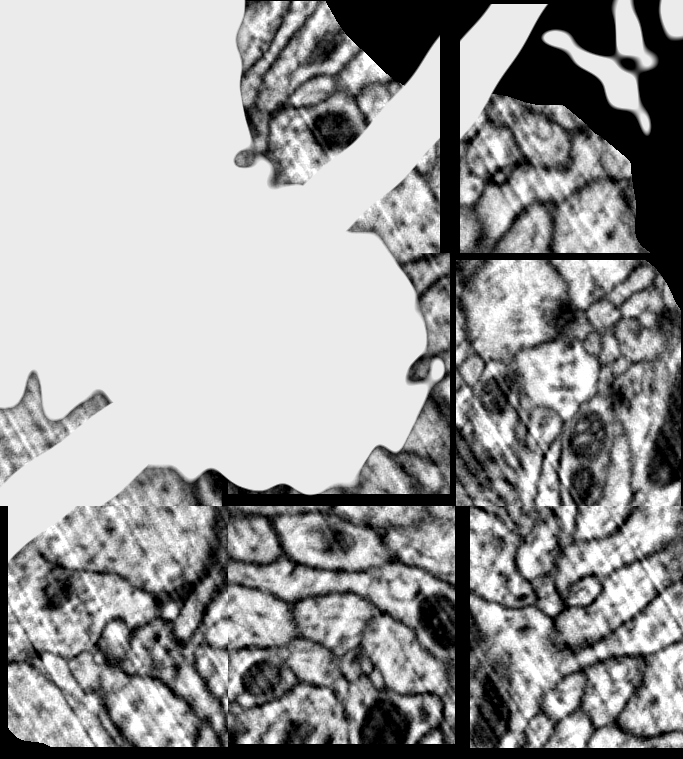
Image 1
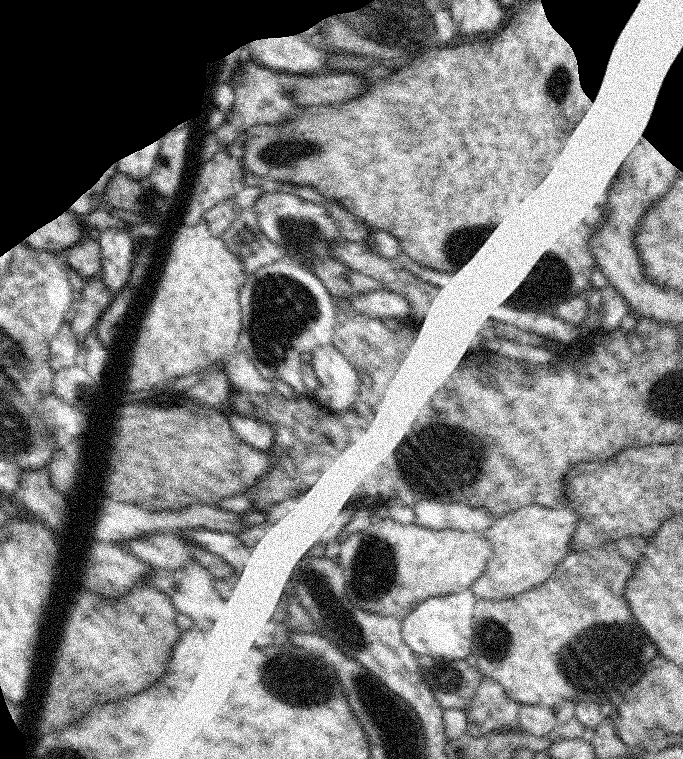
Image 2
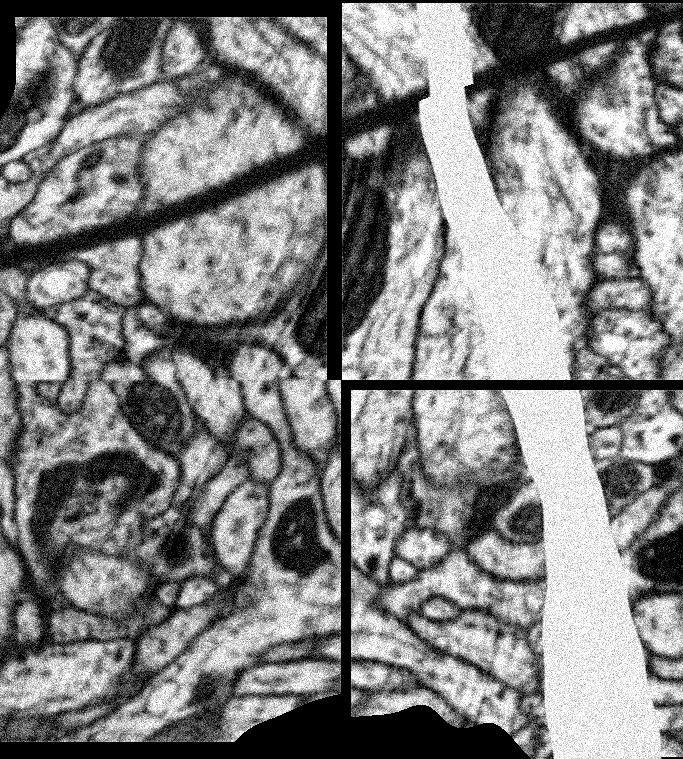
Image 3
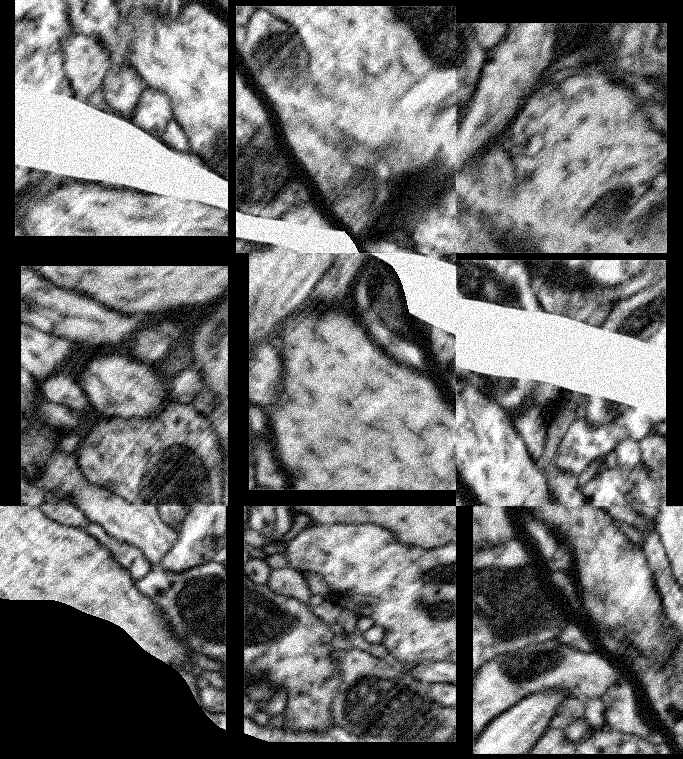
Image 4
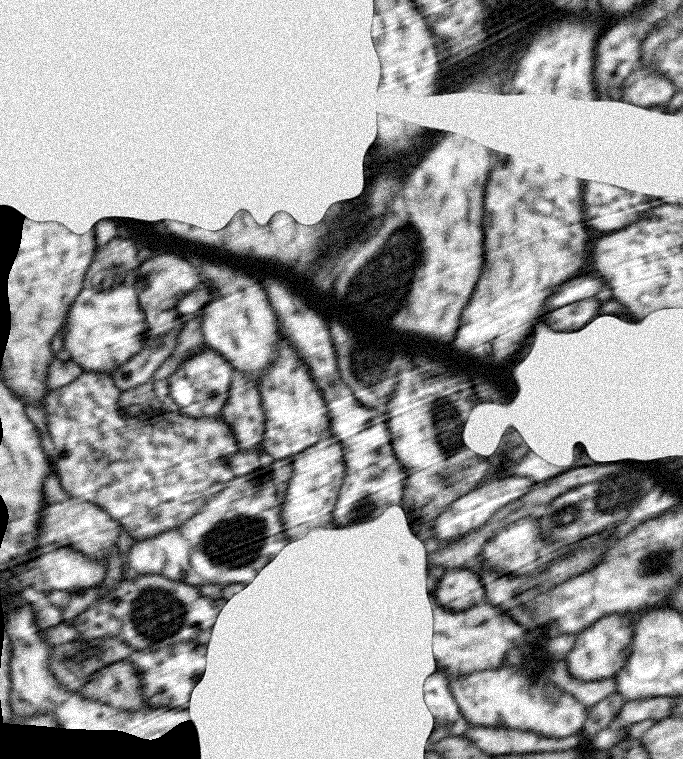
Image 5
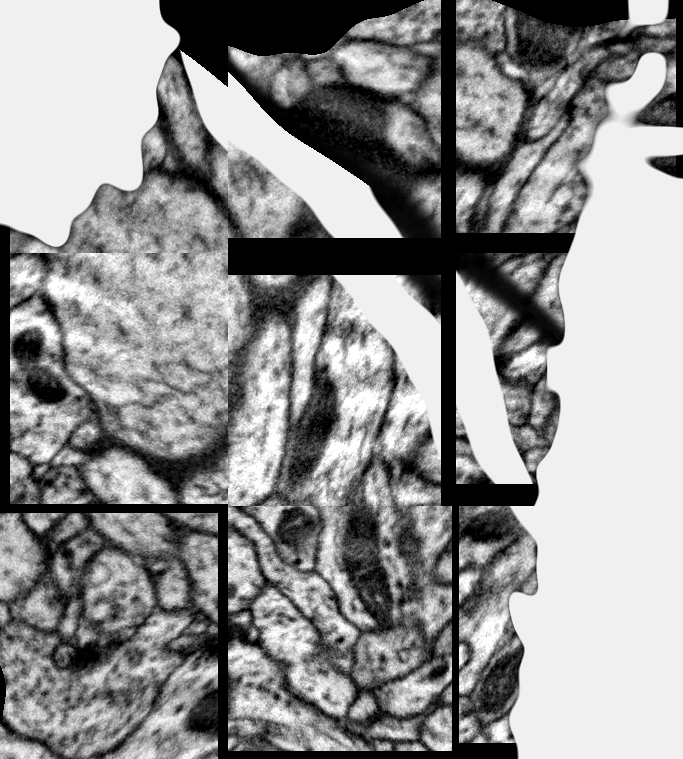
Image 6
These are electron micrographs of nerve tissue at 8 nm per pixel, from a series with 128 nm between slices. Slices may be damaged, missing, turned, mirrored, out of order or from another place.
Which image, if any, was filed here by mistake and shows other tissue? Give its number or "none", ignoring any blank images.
2

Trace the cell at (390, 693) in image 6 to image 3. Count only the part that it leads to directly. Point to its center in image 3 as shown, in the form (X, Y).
(419, 548)

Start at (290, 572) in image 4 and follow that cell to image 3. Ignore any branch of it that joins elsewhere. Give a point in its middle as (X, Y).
(58, 282)

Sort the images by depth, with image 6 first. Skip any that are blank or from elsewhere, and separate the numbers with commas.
6, 5, 1, 3, 4

